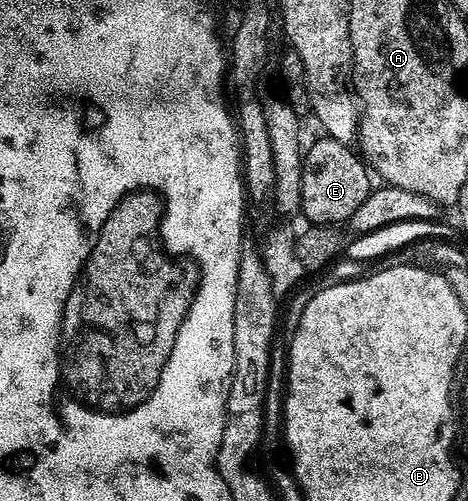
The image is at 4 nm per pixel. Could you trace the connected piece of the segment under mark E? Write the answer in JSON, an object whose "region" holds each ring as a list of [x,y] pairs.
{"region":[[[320,138],[306,147],[301,161],[301,211],[310,225],[344,225],[363,206],[371,191],[370,169],[350,145]]]}

